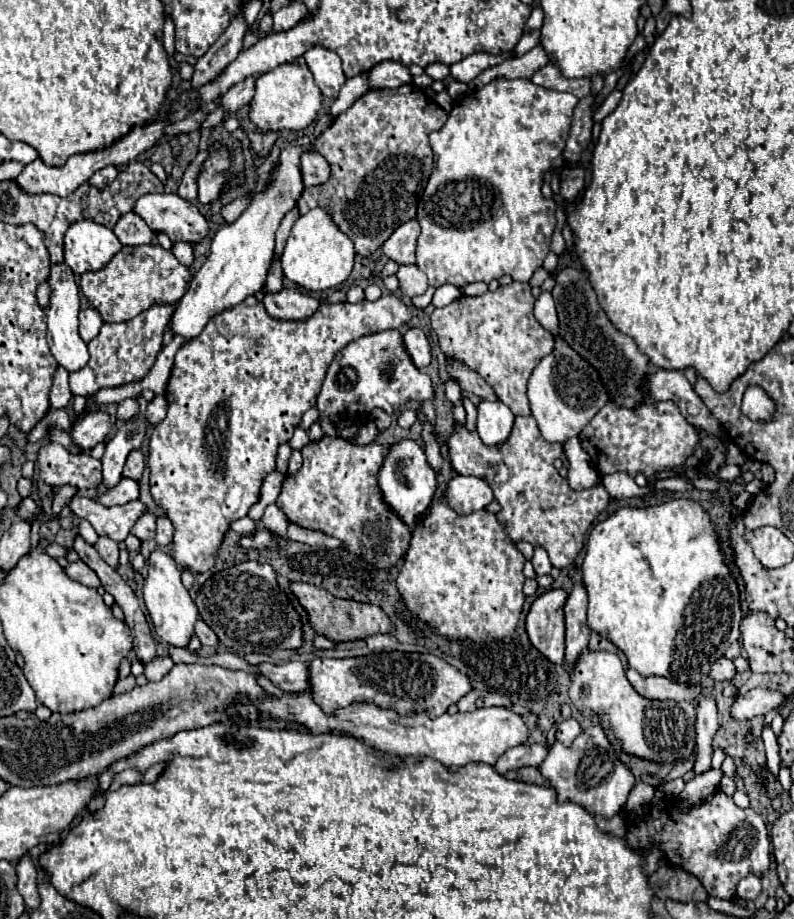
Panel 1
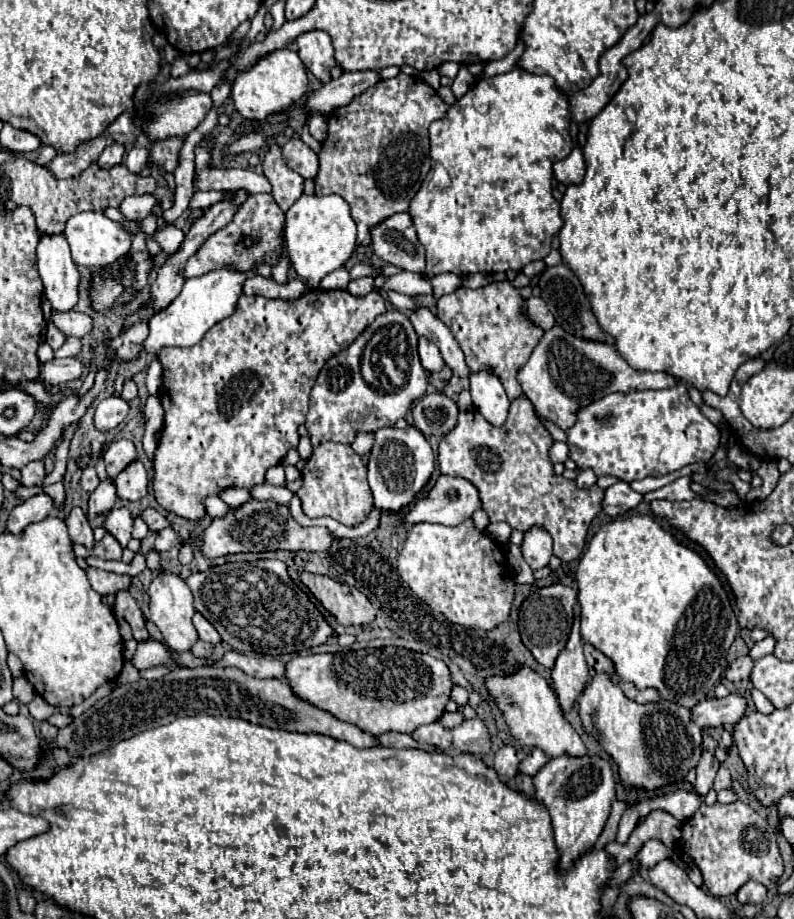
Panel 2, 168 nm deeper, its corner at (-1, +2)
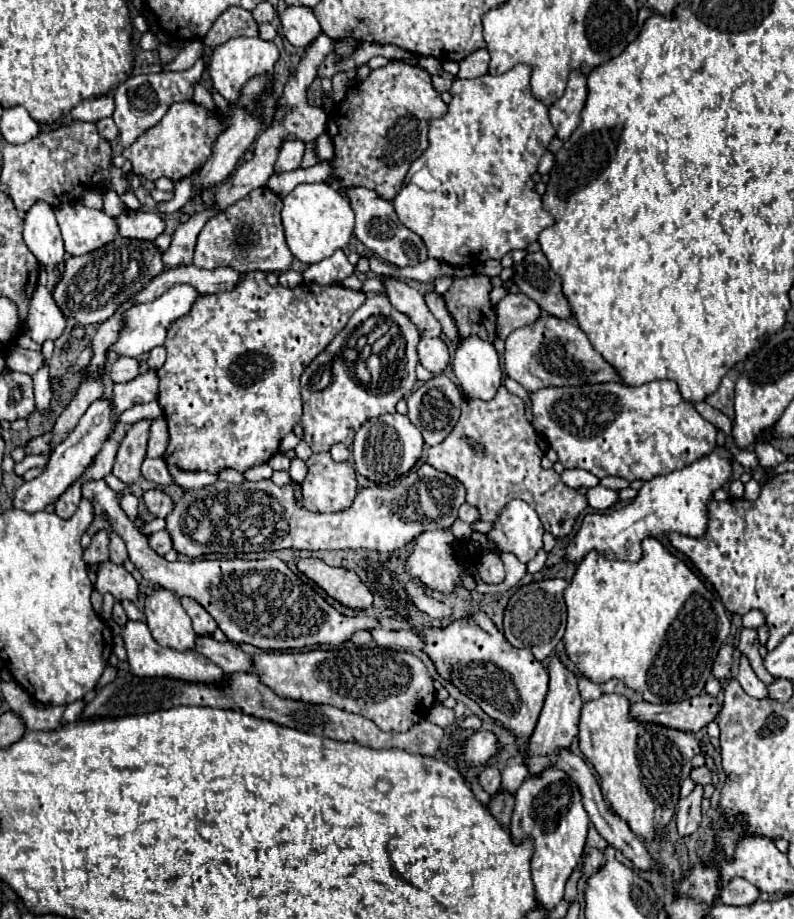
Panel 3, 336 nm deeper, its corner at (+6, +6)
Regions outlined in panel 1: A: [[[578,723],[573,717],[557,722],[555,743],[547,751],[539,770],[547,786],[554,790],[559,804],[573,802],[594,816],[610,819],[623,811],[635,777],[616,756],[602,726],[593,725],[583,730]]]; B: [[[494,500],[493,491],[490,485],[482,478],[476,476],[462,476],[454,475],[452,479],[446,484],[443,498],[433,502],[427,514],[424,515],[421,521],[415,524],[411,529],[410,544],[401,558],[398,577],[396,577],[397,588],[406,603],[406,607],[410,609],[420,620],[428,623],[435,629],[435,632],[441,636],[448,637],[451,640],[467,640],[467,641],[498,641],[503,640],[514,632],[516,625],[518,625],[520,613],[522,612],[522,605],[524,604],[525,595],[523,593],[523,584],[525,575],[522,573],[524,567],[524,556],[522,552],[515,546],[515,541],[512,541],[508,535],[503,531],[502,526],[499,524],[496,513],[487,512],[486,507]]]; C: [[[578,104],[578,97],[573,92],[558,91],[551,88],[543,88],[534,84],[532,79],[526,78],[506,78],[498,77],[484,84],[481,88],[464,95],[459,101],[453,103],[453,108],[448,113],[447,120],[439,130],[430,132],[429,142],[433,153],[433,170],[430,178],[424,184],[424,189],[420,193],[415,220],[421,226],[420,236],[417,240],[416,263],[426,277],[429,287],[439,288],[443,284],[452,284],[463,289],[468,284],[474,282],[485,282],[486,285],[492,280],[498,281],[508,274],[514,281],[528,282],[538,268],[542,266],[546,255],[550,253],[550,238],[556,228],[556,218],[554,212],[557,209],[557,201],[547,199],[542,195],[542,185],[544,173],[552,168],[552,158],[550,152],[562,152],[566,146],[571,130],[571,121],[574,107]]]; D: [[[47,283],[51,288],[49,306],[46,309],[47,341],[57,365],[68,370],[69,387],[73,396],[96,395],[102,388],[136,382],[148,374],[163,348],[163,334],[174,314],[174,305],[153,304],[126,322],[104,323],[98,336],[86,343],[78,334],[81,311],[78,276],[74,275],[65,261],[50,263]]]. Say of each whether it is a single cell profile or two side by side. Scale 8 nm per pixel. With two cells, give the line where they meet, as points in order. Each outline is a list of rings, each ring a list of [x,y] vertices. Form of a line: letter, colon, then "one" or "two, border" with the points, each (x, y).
A: two, border (583, 731), (568, 746), (555, 741)
B: two, border (443, 498), (459, 515), (484, 509)
C: one
D: two, border (87, 343), (89, 355), (87, 362), (82, 367), (68, 372)

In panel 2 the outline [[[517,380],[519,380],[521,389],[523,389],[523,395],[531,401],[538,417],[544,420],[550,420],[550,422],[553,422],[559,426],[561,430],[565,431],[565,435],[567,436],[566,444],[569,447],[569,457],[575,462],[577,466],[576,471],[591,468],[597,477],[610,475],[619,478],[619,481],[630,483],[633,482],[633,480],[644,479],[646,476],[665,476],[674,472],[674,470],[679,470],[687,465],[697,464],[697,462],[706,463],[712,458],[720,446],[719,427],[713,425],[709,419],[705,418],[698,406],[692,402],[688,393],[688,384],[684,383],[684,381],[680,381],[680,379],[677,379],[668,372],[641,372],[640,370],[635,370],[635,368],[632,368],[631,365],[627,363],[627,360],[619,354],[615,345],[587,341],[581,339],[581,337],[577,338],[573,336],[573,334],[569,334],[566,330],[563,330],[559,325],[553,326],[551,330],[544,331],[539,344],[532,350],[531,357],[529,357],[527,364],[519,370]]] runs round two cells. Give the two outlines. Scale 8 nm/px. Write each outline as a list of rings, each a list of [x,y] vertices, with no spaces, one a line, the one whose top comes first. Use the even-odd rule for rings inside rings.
[[[559,325],[544,331],[527,364],[519,370],[517,380],[538,417],[550,420],[564,431],[572,428],[576,411],[604,396],[617,392],[664,390],[680,383],[680,379],[668,372],[635,370],[619,354],[615,345],[577,338]]]
[[[680,381],[664,390],[643,390],[628,393],[617,392],[596,400],[576,411],[572,428],[565,431],[569,457],[577,466],[576,471],[591,468],[597,477],[615,476],[619,481],[633,482],[646,476],[661,477],[684,466],[708,462],[720,446],[720,429],[705,418],[692,402],[688,384]]]

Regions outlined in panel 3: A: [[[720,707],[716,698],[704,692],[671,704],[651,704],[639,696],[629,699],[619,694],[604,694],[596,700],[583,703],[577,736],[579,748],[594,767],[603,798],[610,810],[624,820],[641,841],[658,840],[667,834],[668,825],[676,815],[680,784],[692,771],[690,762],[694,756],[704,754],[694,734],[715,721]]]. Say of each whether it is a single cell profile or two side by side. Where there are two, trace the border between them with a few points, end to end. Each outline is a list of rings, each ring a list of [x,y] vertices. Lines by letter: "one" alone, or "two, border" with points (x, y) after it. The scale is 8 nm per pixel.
A: two, border (630, 699), (628, 710), (630, 716), (637, 721), (658, 723), (673, 729), (694, 733)

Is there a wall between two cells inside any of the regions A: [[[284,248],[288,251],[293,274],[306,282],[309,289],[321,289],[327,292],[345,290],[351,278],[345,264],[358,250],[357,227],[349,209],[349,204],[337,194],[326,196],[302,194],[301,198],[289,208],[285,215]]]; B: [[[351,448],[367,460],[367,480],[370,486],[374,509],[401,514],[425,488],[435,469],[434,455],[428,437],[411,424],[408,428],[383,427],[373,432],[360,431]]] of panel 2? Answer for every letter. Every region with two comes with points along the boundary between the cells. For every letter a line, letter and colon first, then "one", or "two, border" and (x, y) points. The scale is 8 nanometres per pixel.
A: two, border (344, 266), (333, 269), (325, 275), (317, 284), (318, 287)
B: two, border (374, 432), (370, 452), (366, 459)

